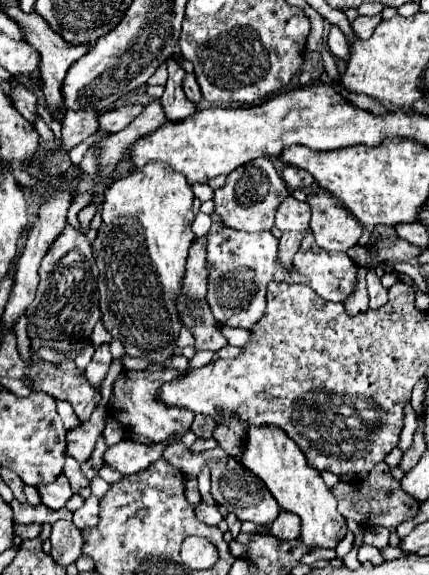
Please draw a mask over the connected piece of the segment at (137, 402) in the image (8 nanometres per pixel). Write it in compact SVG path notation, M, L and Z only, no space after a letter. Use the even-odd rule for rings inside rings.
M168 367L166 371L158 371L158 373L148 373L148 371L122 371L118 375L118 379L114 381L114 417L128 429L150 441L166 441L168 435L176 433L176 435L184 435L194 419L194 413L182 407L168 407L164 403L158 403L156 399L152 399L152 389L158 389L160 385L168 381L172 381L180 371Z

